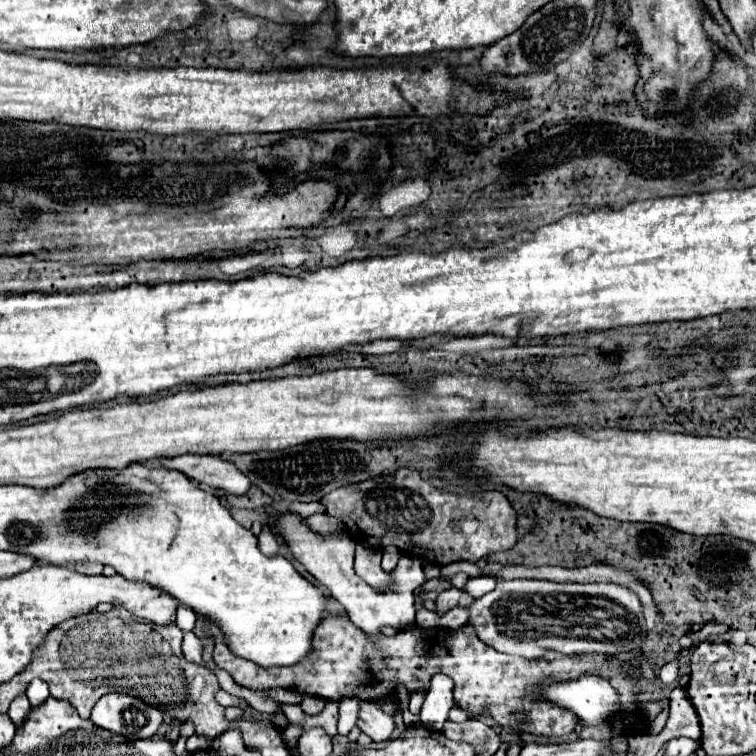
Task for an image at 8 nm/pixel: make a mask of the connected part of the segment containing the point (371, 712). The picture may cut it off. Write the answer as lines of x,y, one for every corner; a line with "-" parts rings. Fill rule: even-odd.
360,702
358,728
374,742
384,742
394,732
394,718
384,714
376,702

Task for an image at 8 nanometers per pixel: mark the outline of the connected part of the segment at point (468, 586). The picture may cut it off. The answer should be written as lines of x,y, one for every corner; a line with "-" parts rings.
478,576
478,578
470,578
466,584
464,584
464,592
476,600
476,596
484,596
488,592
492,592
496,588
496,578
494,576

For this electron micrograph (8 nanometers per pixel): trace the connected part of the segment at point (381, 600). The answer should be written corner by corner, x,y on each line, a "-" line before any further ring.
286,510
282,516
272,518
272,526
276,528
276,532
284,538
284,544
288,546
290,554
322,584
330,590
330,594
346,608
346,614
350,616
350,620
364,630
366,634
380,634
380,630
384,626
392,626
396,630
414,624
414,588
422,586
424,580
424,572
422,572
422,564
418,558
412,556
402,556
398,566
390,572
392,576
392,588
384,588
384,592
376,592
376,588
368,586
364,580
360,580
360,576
356,576
352,562
354,562
354,540
342,532
342,534
318,534
314,532
306,520
296,514

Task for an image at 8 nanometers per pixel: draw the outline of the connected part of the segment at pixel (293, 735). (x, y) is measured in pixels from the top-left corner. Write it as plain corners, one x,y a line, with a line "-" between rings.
290,724
284,732
282,732
282,740
288,746
288,750
296,750
298,738
302,736
302,726
300,724

